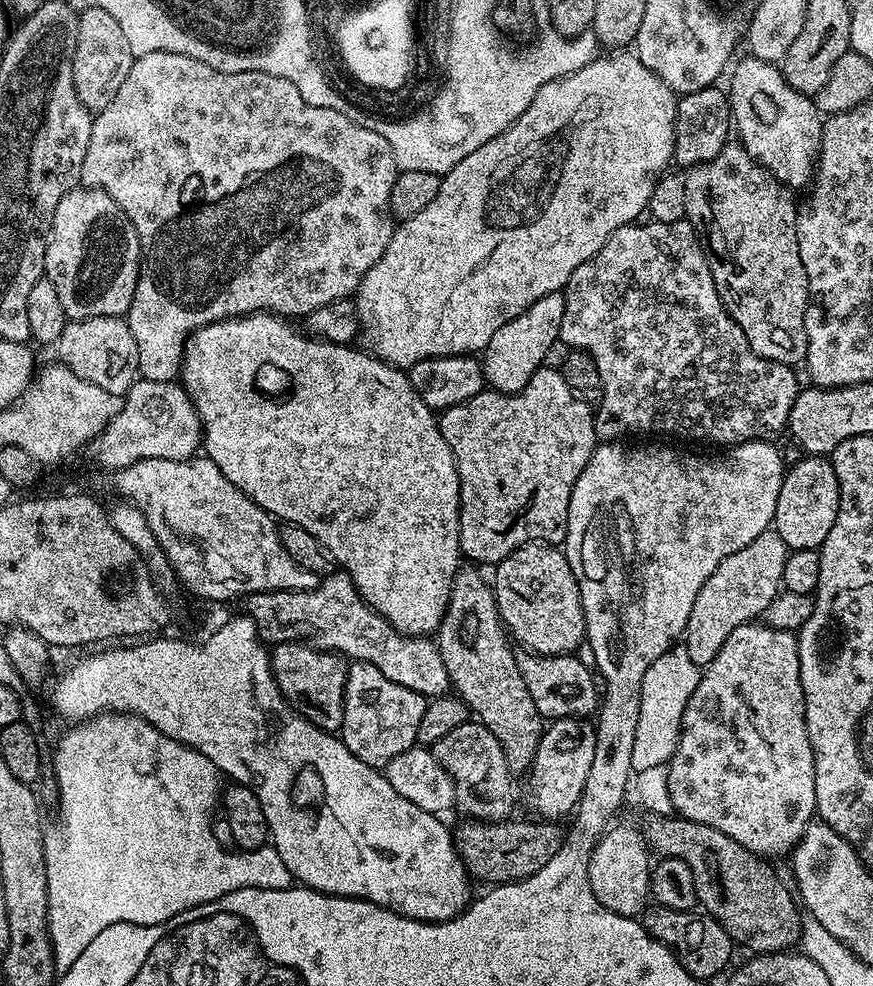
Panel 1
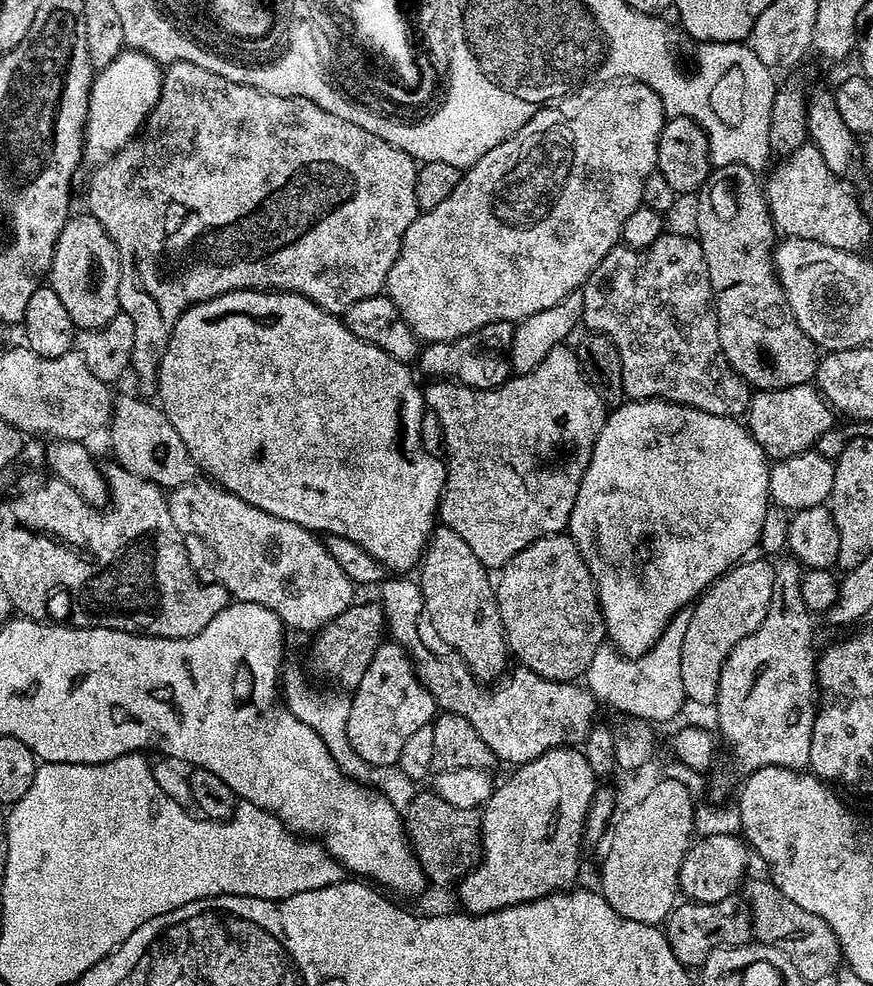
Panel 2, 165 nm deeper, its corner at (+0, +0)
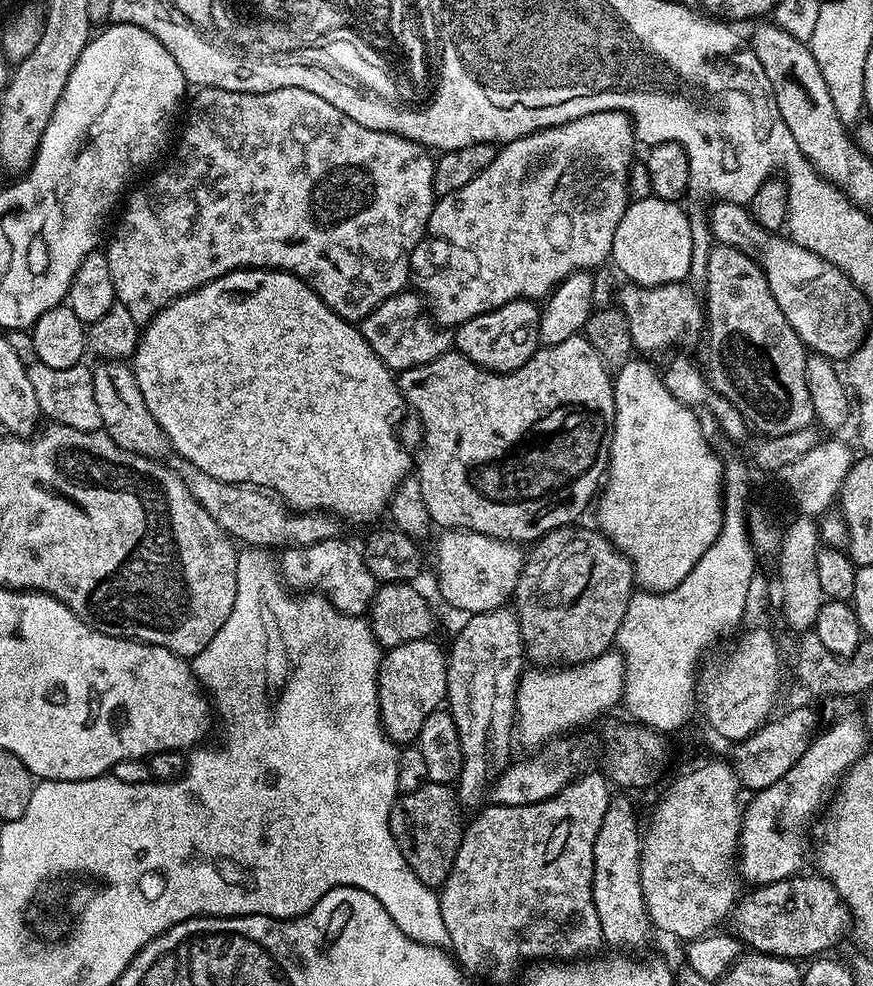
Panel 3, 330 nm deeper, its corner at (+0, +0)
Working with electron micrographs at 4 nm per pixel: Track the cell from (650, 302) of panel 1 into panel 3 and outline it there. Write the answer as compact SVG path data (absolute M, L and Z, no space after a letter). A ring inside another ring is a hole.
M681 282L652 287L624 284L618 307L626 314L626 322L630 322L632 347L637 353L664 352L675 344L692 344L699 336L701 339L706 328L706 308L689 284Z

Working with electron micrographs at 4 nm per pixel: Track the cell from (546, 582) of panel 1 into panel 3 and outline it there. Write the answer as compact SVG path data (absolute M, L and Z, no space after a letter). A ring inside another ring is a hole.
M569 526L566 528L556 528L553 532L548 532L541 536L533 552L527 553L524 561L524 569L516 583L514 593L514 611L520 623L520 633L524 639L524 650L529 661L540 666L567 666L569 664L581 664L587 660L593 660L595 656L600 656L609 651L616 643L618 626L622 626L622 618L628 609L628 603L634 591L634 577L632 575L632 563L617 550L613 544L604 537L603 532L592 528L580 528L581 526Z

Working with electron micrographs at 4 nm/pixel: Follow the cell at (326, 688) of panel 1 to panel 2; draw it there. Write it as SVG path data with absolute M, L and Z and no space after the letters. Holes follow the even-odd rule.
M354 602L342 614L338 614L336 620L330 621L325 628L315 633L313 640L316 641L308 652L308 660L312 663L313 670L318 675L325 676L334 684L332 686L340 690L354 690L358 682L362 682L362 674L366 674L366 666L370 666L370 658L374 658L385 636L384 611L380 609L379 603Z

